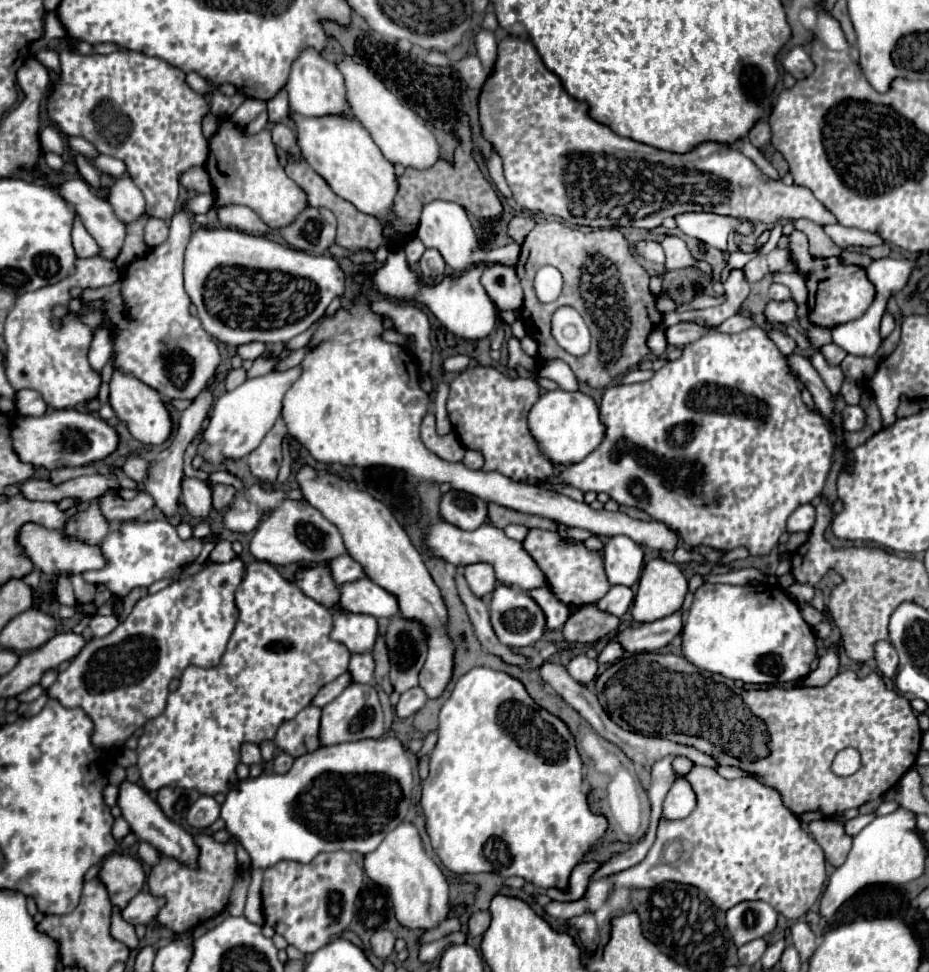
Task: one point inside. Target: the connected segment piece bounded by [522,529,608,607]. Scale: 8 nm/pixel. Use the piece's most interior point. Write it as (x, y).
(576, 575)

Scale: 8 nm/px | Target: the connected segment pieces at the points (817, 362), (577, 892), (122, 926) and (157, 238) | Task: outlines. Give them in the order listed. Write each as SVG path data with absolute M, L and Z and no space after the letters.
M814 351L814 353L810 355L810 363L812 363L812 367L818 371L818 375L822 377L822 381L826 383L828 391L834 393L834 395L838 395L838 393L840 393L840 385L842 385L842 381L844 381L842 369L836 367L836 365L828 365L820 351Z
M586 861L586 863L580 863L574 871L572 871L572 877L570 877L570 887L568 891L558 891L558 889L548 889L546 895L550 899L559 902L578 901L586 895L586 889L592 881L592 875L598 871L600 863L598 861Z
M120 907L112 909L112 937L122 941L124 945L128 945L128 949L136 949L138 947L138 937L134 933L134 925L124 921L120 913L122 913Z
M148 217L148 223L144 227L146 245L150 245L150 247L162 245L166 241L166 237L168 237L168 223L162 219L156 219L156 217Z

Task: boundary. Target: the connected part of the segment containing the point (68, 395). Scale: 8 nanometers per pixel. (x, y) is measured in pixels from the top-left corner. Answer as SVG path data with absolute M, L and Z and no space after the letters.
M100 257L78 259L74 275L62 279L58 285L48 285L38 291L24 293L16 299L16 305L8 313L4 327L6 375L14 389L34 389L44 397L48 407L54 409L72 409L98 395L102 379L100 373L92 371L88 363L92 331L74 315L62 319L62 329L54 329L50 309L54 305L66 305L72 287L84 289L112 285L118 277L120 273L112 261L102 261Z

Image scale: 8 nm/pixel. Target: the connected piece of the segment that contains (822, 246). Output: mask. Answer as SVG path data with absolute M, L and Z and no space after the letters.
M796 219L796 221L794 221L794 227L800 229L800 231L804 231L804 233L808 235L808 239L810 239L810 253L812 253L812 255L816 255L816 257L838 255L838 257L840 257L840 251L838 251L834 245L830 245L832 241L830 241L830 237L824 233L822 227L818 227L818 225L814 225L812 221L806 221L806 219Z

